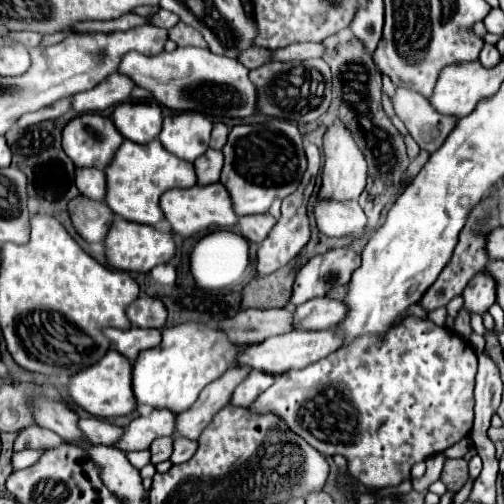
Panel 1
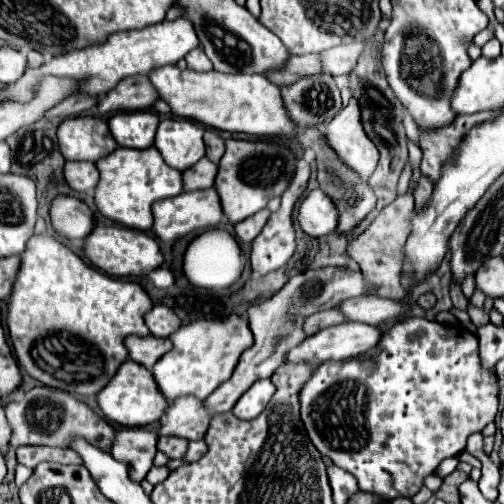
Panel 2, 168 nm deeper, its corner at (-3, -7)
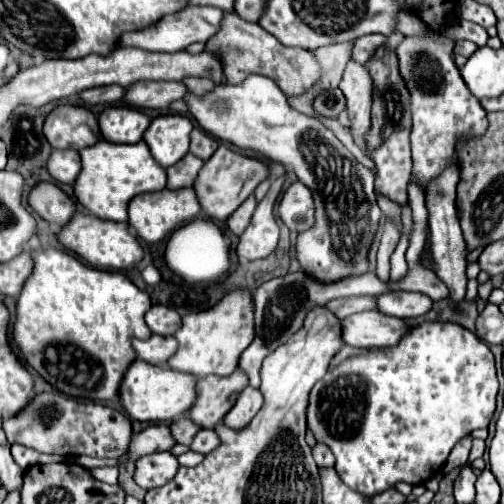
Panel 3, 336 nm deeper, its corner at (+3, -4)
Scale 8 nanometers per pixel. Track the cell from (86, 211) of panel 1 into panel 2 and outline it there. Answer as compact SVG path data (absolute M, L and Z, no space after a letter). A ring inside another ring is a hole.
M62 196L62 200L54 200L54 208L50 208L52 226L56 232L70 240L86 240L94 228L92 210L74 196Z

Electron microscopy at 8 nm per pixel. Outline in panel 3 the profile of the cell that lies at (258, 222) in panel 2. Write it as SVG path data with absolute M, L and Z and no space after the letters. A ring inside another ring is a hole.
M250 195L250 197L232 213L232 217L226 219L228 229L230 229L234 235L244 233L244 229L248 227L250 217L252 217L252 213L254 213L254 209L256 209L256 199L254 199L254 195Z

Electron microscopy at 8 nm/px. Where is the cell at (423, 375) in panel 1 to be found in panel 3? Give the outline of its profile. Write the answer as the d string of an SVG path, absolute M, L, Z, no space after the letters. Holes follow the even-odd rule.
M422 323L394 347L356 349L346 345L330 363L328 373L310 391L308 429L316 441L326 443L334 457L340 479L362 493L374 497L394 487L398 481L422 485L446 463L452 447L474 429L486 429L496 411L498 379L494 355L482 339L458 323Z

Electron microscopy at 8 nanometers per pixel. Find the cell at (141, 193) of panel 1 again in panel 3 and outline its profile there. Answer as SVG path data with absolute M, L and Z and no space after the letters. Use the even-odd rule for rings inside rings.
M100 141L88 149L80 149L80 157L82 171L74 183L74 195L98 219L126 221L130 197L166 187L166 171L160 165L156 165L144 141L138 141L134 145Z

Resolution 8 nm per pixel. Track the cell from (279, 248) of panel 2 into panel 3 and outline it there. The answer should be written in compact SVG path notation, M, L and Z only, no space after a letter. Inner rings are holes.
M278 177L272 181L270 191L266 193L266 197L258 203L250 225L246 227L246 231L240 235L240 243L236 247L236 253L242 261L256 261L256 259L264 259L268 257L276 245L278 245L278 237L280 237L280 229L274 221L272 209L276 203L276 197L280 195L280 189L284 185L284 177Z

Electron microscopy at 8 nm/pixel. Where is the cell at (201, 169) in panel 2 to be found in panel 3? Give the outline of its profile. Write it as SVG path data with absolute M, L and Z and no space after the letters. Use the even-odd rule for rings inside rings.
M188 153L188 155L184 157L184 161L180 161L180 163L176 163L176 165L172 165L172 167L166 169L166 173L168 173L168 183L166 183L166 187L168 187L168 189L192 187L192 183L194 183L194 179L198 177L198 171L200 171L202 165L204 165L204 161L200 161L200 159L198 159L196 155L192 155L192 153Z

